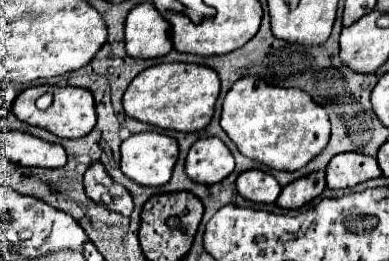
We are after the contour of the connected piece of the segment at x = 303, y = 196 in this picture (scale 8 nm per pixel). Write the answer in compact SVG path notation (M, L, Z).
M313 172L309 176L303 176L303 178L287 184L281 190L275 204L285 210L297 210L297 208L313 202L323 190L325 190L325 172Z

